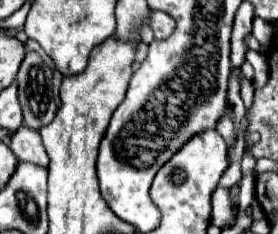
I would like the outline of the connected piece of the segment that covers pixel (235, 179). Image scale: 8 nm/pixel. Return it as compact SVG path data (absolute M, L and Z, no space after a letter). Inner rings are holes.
M236 129L238 131L238 141L236 141L236 145L234 145L234 149L230 151L230 153L234 153L234 163L228 167L228 171L224 173L224 177L220 179L220 185L222 187L234 187L234 185L238 185L240 183L240 179L242 179L242 173L240 173L240 159L242 159L242 131L240 129Z

